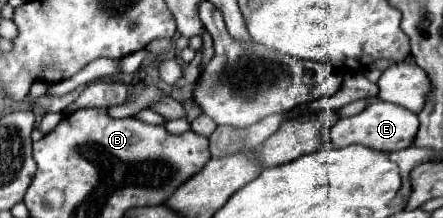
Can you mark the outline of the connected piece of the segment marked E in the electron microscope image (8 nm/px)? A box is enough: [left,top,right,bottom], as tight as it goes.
[325,100,419,152]

